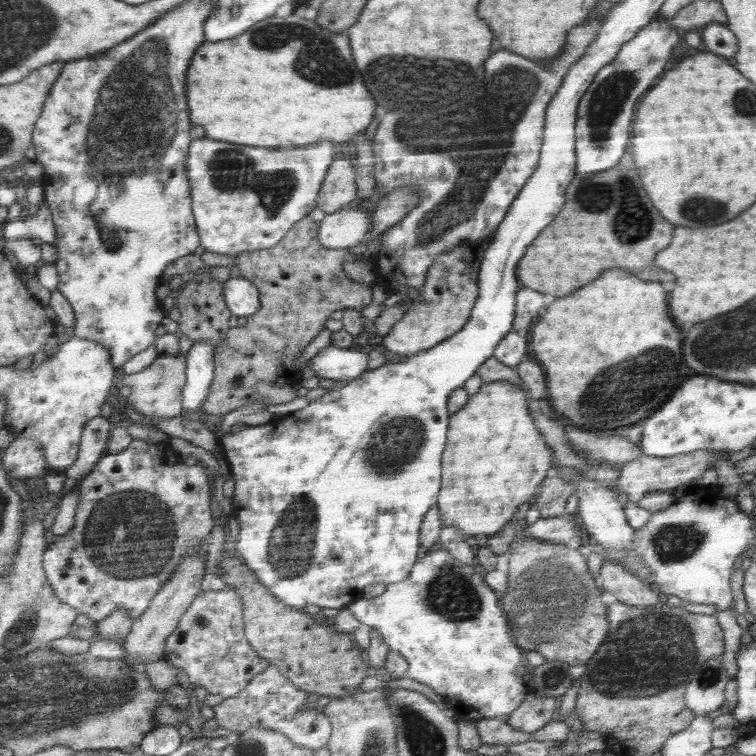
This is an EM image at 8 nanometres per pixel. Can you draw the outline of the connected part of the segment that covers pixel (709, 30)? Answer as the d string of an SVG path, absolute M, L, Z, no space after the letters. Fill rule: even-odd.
M718 22L706 25L700 29L702 48L714 54L720 54L724 58L734 58L740 48L740 42L736 34Z

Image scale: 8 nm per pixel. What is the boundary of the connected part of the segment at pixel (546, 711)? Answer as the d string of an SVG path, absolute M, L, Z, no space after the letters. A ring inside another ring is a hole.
M530 695L512 713L507 723L516 730L533 733L556 717L559 700L552 696Z

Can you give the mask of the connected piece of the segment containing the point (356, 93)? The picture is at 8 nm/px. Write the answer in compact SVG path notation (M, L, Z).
M301 12L293 13L289 17L280 18L276 14L269 16L269 19L262 20L254 25L250 31L242 33L241 36L230 40L218 42L205 41L197 48L197 55L193 57L190 64L190 120L192 124L200 124L208 138L214 140L230 140L234 144L246 144L246 146L258 146L264 148L288 148L308 146L309 144L334 143L344 151L349 140L364 133L376 112L376 102L366 90L360 72L354 66L354 58L350 52L349 37L346 32L334 34L326 28L320 28L314 20L306 20Z

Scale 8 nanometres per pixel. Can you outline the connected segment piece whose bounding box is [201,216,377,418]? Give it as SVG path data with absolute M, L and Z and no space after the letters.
M306 216L284 236L280 243L272 248L254 252L242 252L236 255L241 277L252 281L260 289L260 310L247 316L245 326L230 328L230 336L215 348L215 378L211 382L210 392L201 408L211 415L222 418L224 415L251 402L262 401L269 404L286 404L298 400L298 384L302 384L302 370L294 365L298 356L306 356L310 352L310 344L330 328L330 316L334 312L342 312L345 308L366 308L374 304L374 288L372 285L354 281L346 270L346 264L354 259L362 259L368 270L377 276L377 264L372 257L356 256L348 249L330 250L318 239L318 222Z

